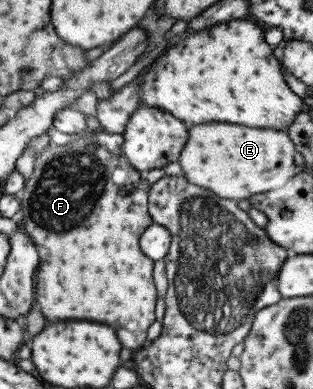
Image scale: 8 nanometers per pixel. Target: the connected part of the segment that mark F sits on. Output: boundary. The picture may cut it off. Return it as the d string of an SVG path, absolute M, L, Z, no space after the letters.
M76 139L64 145L49 144L33 162L33 171L30 177L25 181L23 189L19 193L19 209L22 210L22 221L19 226L24 227L24 232L30 236L30 240L36 246L42 246L46 250L44 266L38 266L36 272L36 282L34 282L34 294L38 296L36 302L40 306L40 312L46 320L94 320L94 322L104 322L108 324L116 336L118 342L126 348L140 348L146 343L146 330L154 321L154 303L156 302L156 289L152 284L152 262L138 250L138 236L142 230L151 224L150 215L147 213L147 190L149 185L143 174L135 170L127 163L118 161L118 157L108 153L104 147L94 145L90 139Z

